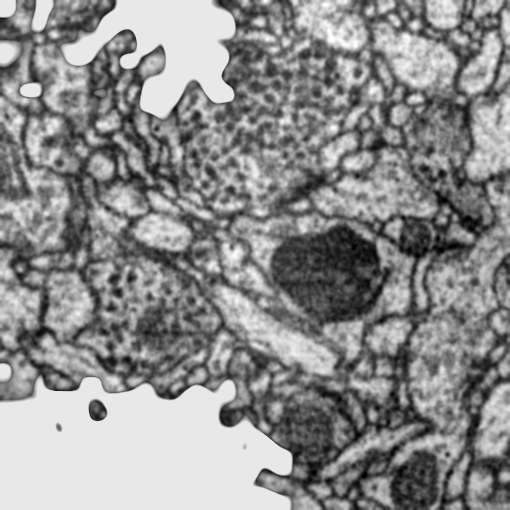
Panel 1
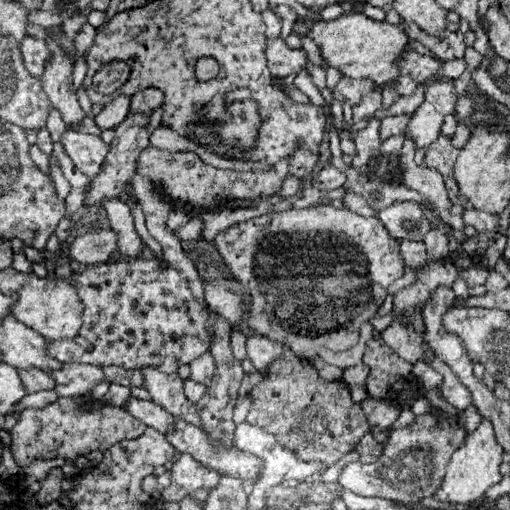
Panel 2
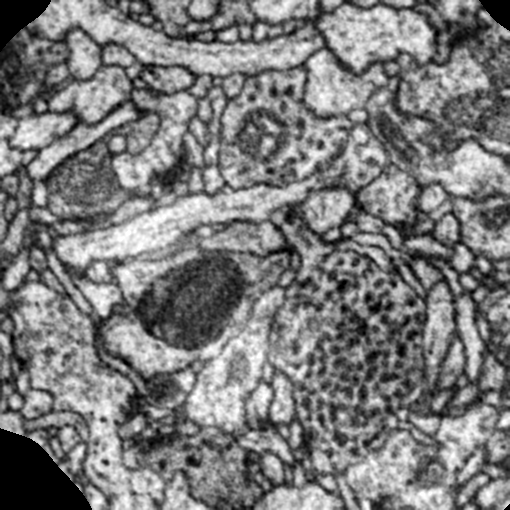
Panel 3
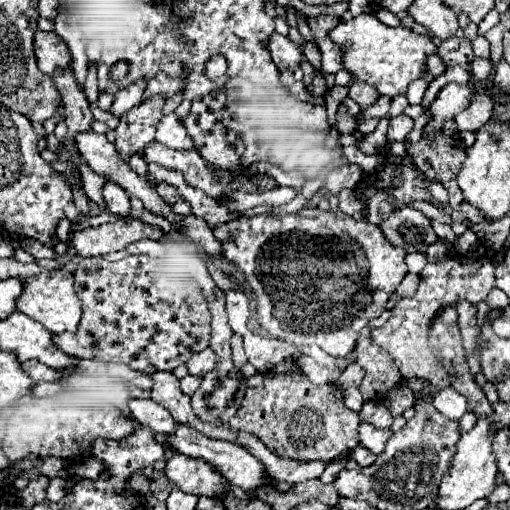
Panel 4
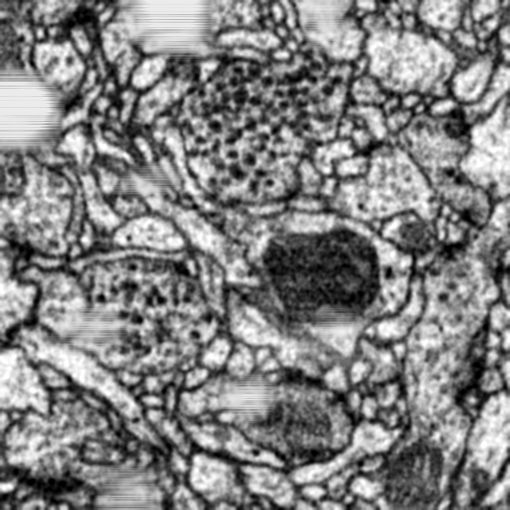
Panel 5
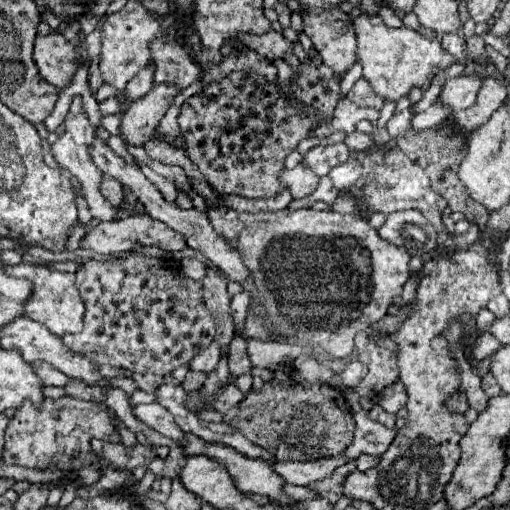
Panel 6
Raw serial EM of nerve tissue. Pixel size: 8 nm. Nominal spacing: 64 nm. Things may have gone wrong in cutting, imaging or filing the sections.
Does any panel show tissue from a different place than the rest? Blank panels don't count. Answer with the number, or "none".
none

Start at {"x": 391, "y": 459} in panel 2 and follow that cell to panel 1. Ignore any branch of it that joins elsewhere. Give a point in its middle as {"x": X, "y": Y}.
{"x": 447, "y": 353}

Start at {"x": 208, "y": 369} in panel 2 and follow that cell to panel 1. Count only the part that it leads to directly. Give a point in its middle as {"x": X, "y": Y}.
{"x": 221, "y": 350}

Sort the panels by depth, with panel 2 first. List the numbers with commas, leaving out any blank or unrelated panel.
2, 4, 6, 5, 1, 3

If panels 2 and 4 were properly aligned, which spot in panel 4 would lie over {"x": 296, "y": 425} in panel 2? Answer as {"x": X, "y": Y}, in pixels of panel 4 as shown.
{"x": 288, "y": 427}

